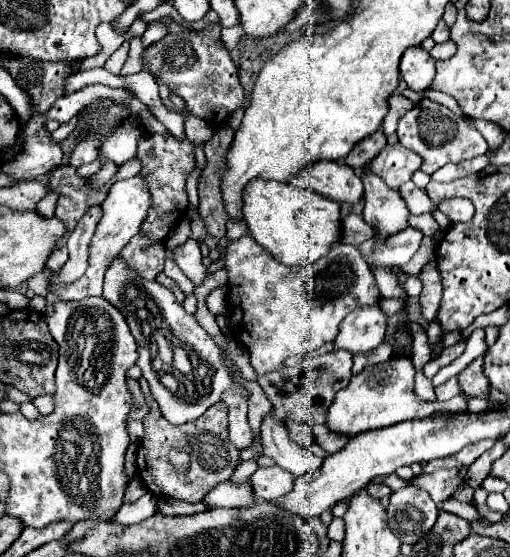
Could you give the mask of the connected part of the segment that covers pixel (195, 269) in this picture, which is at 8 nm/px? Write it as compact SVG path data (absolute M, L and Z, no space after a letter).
M188 240L172 252L166 248L166 258L172 258L194 284L200 284L206 278L206 266L202 264L200 246L196 240Z

